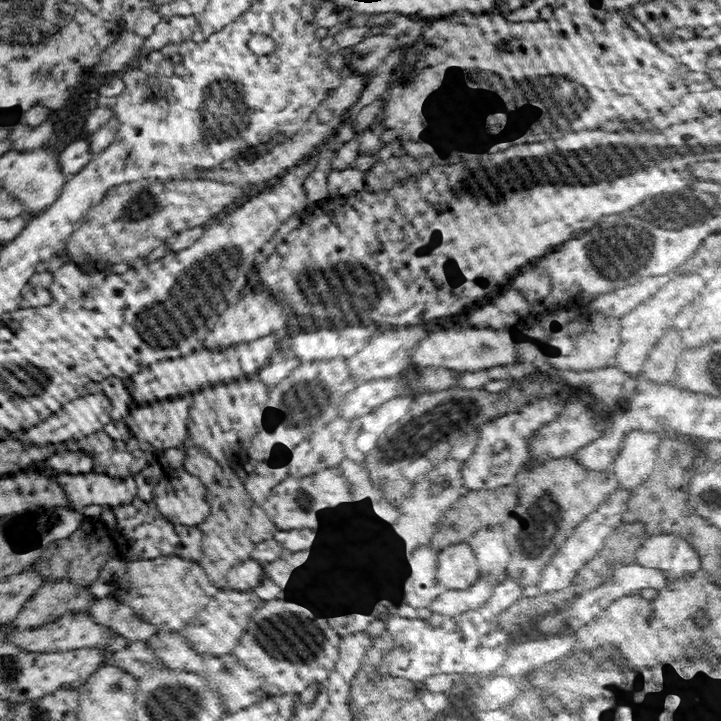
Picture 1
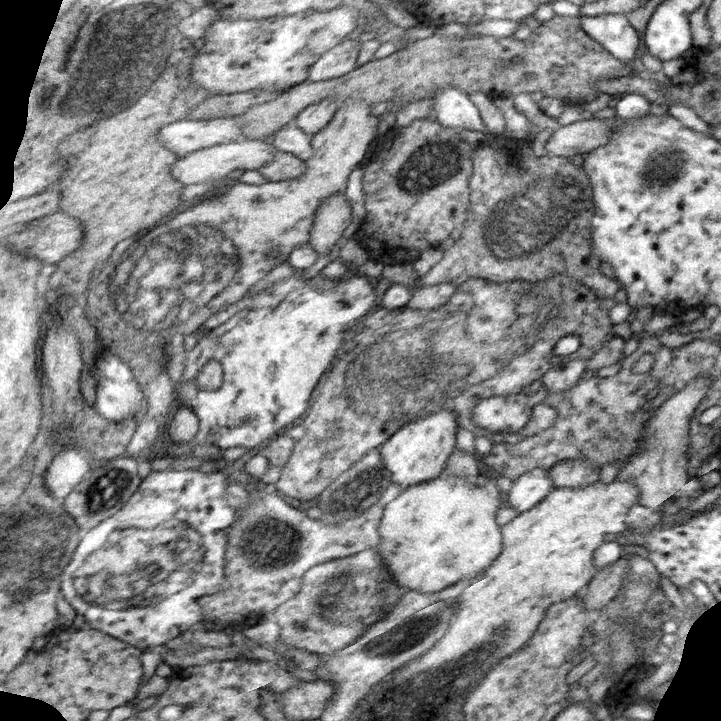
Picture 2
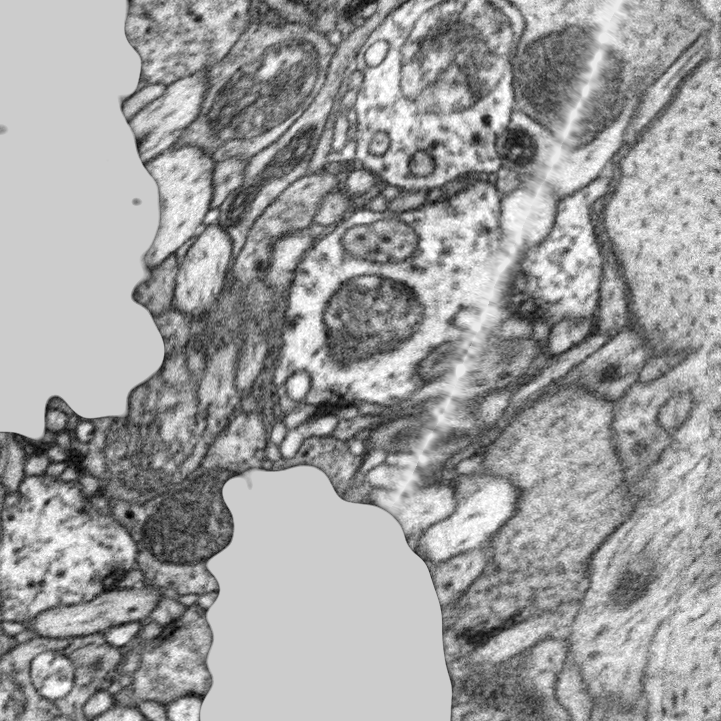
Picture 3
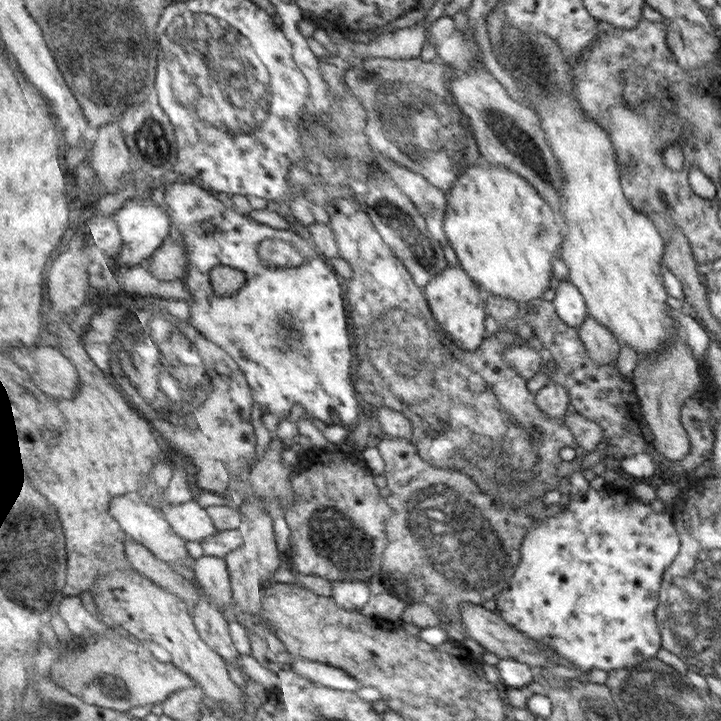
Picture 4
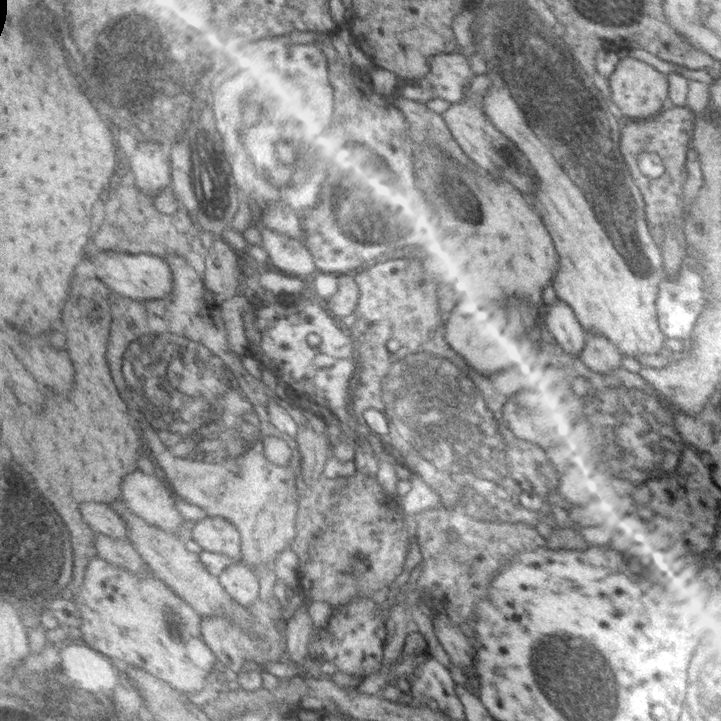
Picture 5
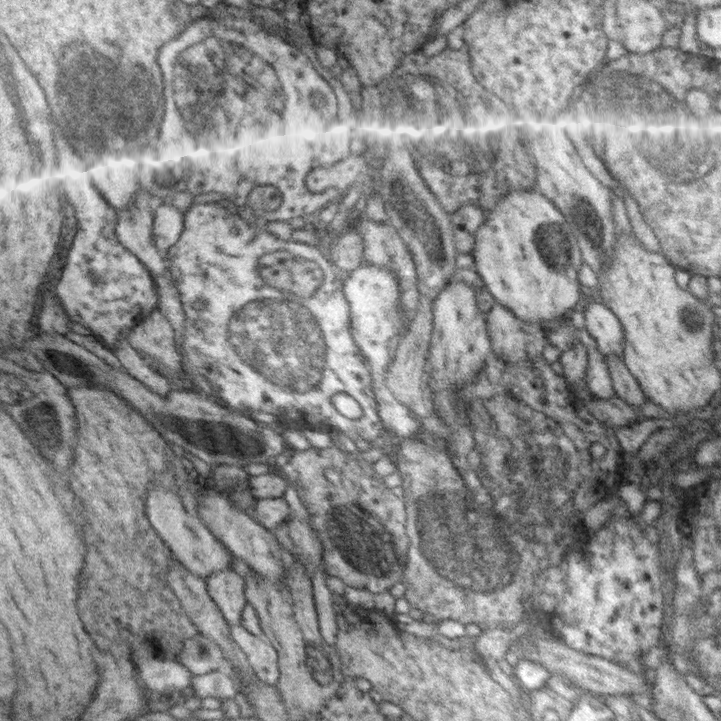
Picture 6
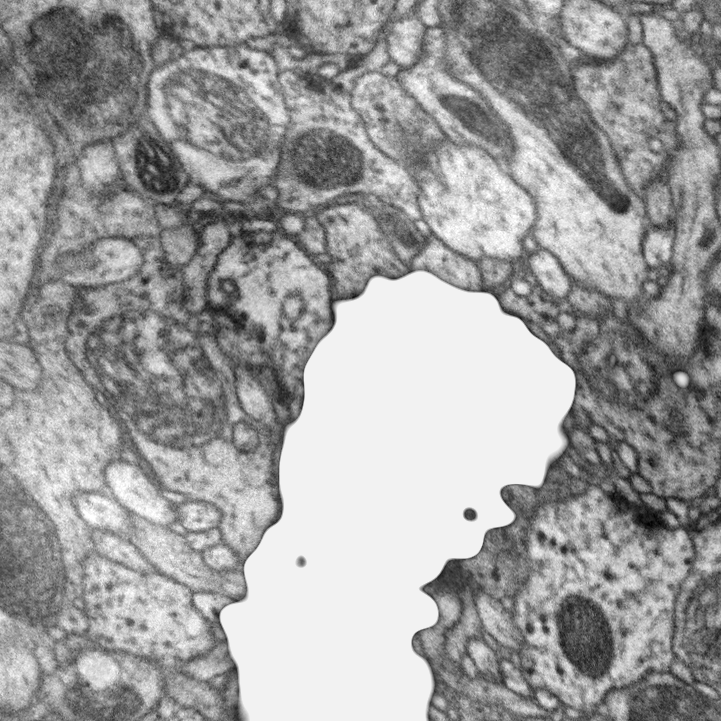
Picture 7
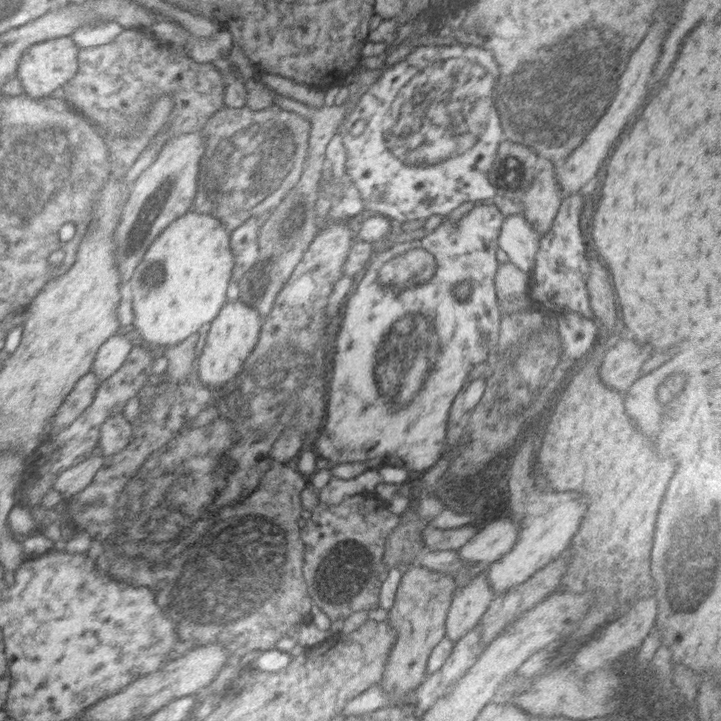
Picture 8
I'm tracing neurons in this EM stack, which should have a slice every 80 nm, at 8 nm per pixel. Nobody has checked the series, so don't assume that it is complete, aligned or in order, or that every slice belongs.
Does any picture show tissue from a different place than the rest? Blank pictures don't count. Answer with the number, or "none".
1

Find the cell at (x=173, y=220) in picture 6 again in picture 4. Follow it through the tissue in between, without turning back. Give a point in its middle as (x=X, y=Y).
(x=145, y=226)

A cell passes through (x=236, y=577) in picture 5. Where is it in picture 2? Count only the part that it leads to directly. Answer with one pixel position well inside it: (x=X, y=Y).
(x=315, y=119)

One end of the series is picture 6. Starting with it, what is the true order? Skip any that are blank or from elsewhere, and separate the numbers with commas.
6, 3, 8, 4, 2, 7, 5

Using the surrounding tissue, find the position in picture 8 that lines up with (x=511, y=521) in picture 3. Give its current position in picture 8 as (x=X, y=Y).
(x=566, y=542)

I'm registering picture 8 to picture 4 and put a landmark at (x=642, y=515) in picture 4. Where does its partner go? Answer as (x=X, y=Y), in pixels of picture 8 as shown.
(x=19, y=577)

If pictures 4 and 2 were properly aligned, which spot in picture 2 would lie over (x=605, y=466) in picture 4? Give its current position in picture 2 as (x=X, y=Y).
(x=647, y=330)

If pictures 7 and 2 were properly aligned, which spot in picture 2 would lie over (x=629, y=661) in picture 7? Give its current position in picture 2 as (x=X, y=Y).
(x=715, y=169)

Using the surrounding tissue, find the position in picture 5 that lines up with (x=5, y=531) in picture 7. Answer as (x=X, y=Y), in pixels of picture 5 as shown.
(x=19, y=536)

